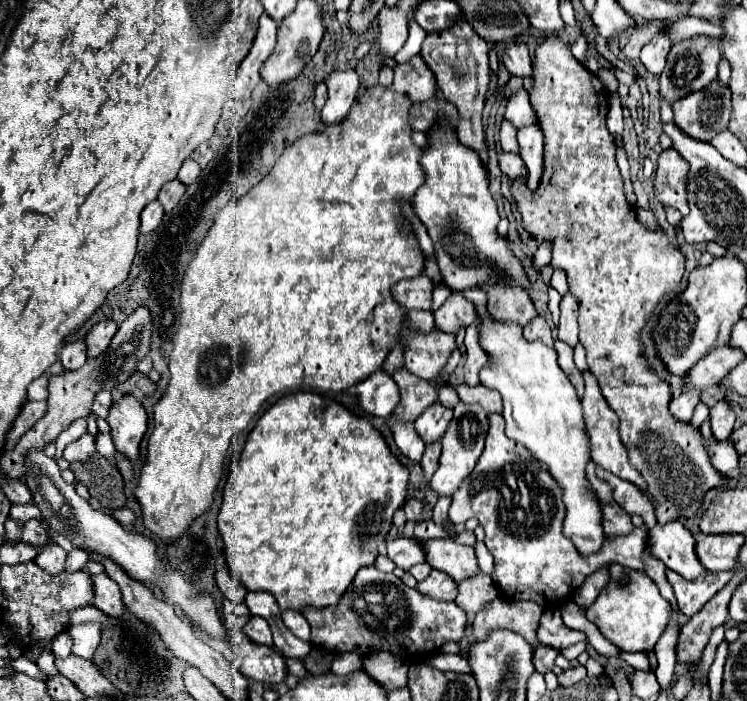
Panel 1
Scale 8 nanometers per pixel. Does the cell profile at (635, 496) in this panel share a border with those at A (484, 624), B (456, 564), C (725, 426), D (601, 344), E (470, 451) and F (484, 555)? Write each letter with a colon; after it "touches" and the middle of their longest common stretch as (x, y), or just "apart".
A: apart
B: apart
C: apart
D: touches (653, 508)
E: apart
F: apart

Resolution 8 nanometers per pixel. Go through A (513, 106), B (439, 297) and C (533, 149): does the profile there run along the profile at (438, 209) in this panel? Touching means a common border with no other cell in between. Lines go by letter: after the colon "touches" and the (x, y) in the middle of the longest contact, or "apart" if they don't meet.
A: apart
B: touches (446, 285)
C: apart

